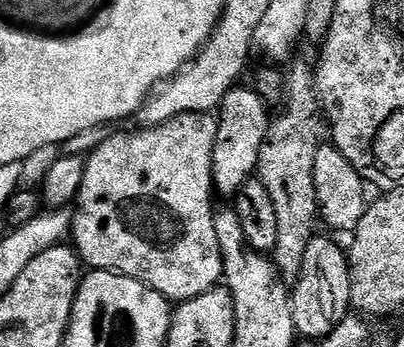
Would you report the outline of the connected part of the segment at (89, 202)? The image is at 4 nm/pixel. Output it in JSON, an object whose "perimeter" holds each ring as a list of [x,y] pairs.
{"perimeter":[[[186,113],[174,117],[157,127],[144,127],[140,131],[121,130],[114,137],[102,141],[98,149],[87,156],[82,177],[82,189],[76,195],[74,214],[72,217],[71,242],[77,255],[89,268],[98,271],[116,271],[120,275],[128,275],[131,279],[142,281],[148,287],[162,293],[173,304],[179,305],[187,299],[198,297],[212,290],[224,278],[224,262],[218,249],[218,236],[214,234],[214,188],[212,186],[212,158],[214,157],[214,137],[218,137],[217,116],[212,113]]]}

